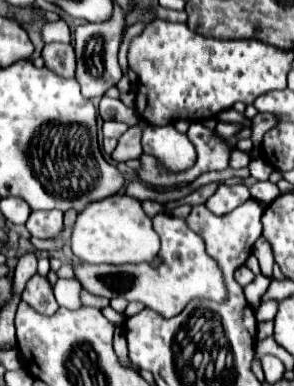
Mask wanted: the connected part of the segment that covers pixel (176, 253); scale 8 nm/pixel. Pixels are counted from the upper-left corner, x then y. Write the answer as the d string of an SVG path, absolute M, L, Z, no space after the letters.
M159 212L151 218L155 232L161 238L161 250L157 258L161 260L157 266L151 262L143 264L121 264L121 266L111 266L111 264L77 264L75 276L81 282L81 286L103 298L125 298L127 302L141 302L145 308L151 308L159 312L163 318L177 316L191 300L205 298L211 302L221 304L227 300L227 286L223 280L223 272L219 272L219 264L207 256L203 248L203 238L187 228L187 222L183 218L177 218L167 212Z

